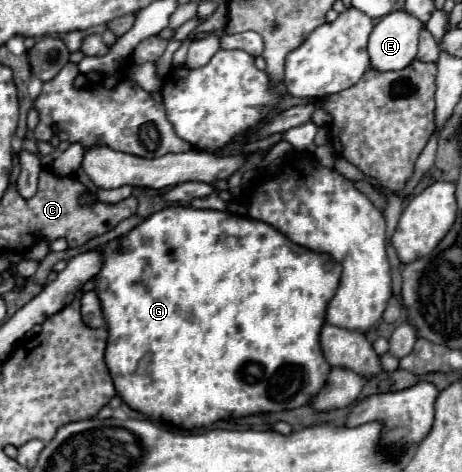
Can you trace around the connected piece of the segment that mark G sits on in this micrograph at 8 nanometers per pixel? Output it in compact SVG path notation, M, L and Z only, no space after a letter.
M172 205L152 214L126 236L110 240L104 248L104 266L100 274L94 278L96 292L102 300L102 310L106 316L108 328L108 346L106 346L106 364L118 396L132 408L146 414L152 420L164 420L168 424L180 426L184 430L200 430L212 426L222 414L230 412L236 418L260 414L260 412L280 412L308 404L314 394L324 386L330 364L326 362L320 348L320 330L326 320L326 306L334 296L340 282L340 264L330 254L316 254L304 246L294 244L282 232L272 228L266 222L252 220L250 216L226 214L220 210L196 210L189 205Z

